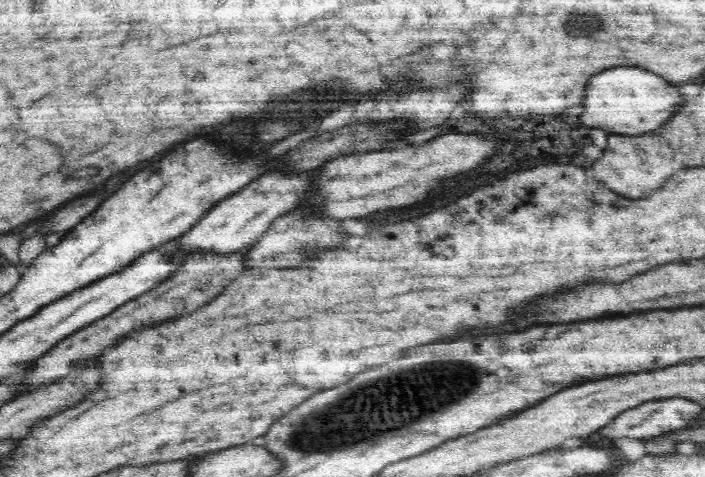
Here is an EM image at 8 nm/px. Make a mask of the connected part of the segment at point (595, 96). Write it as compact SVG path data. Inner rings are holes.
M624 66L618 70L606 70L606 74L598 74L598 78L590 82L590 98L586 98L580 122L588 128L602 128L612 134L638 136L660 128L684 100L686 98L680 94L680 90L670 86L660 76Z

